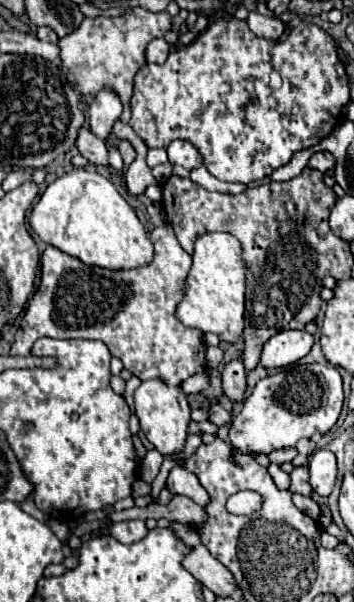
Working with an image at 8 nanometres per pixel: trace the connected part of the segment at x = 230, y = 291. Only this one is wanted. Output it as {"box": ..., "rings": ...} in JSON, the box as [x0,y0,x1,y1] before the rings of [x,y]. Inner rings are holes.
{"box":[175,233,245,343],"rings":[[[203,233],[195,239],[191,257],[193,263],[175,317],[183,325],[217,333],[219,339],[227,343],[237,341],[243,331],[245,311],[245,265],[241,259],[241,243],[229,233]]]}

